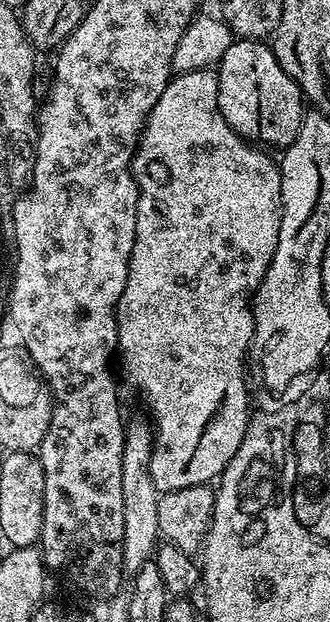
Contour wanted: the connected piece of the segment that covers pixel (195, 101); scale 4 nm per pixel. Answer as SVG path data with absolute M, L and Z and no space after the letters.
M199 69L198 71L190 71L189 73L177 73L173 76L172 80L169 81L166 91L162 91L158 103L154 103L148 120L144 122L144 132L140 134L140 143L136 146L136 153L132 157L132 173L136 176L136 186L138 187L136 242L134 243L134 251L132 252L130 267L128 268L128 282L122 291L120 304L116 311L116 344L118 346L119 360L124 360L124 369L128 372L129 379L136 384L137 391L144 396L144 401L148 404L149 411L152 412L153 418L151 417L151 420L154 422L154 440L152 443L152 454L150 455L150 479L154 479L154 487L161 494L169 493L170 491L178 491L182 487L194 487L195 485L207 485L215 482L230 463L230 459L234 459L234 455L238 451L242 439L250 432L248 385L244 382L243 357L247 355L248 348L254 345L252 296L256 294L257 287L260 286L262 279L266 275L266 267L270 267L270 259L274 259L274 251L278 247L278 231L280 230L280 167L275 156L272 158L270 154L263 153L263 151L268 152L261 148L259 144L249 141L248 138L240 137L234 131L234 127L230 127L230 123L226 121L222 115L222 111L218 107L218 79L216 78L216 73L213 72L212 69Z

